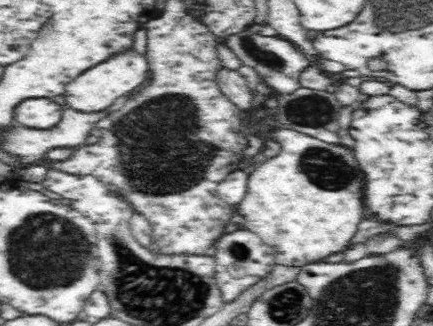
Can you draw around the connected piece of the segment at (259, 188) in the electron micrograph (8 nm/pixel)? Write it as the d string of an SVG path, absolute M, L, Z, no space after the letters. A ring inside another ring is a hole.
M273 130L273 140L279 142L281 152L271 157L271 160L263 162L257 170L253 170L246 178L247 194L239 203L239 212L247 218L245 226L255 228L257 234L261 234L263 244L269 244L275 248L275 262L277 265L303 266L311 260L319 260L323 256L329 256L333 252L343 250L351 236L357 232L357 224L361 222L361 186L363 174L358 168L354 153L351 148L333 144L327 144L312 136L305 136L296 130Z

